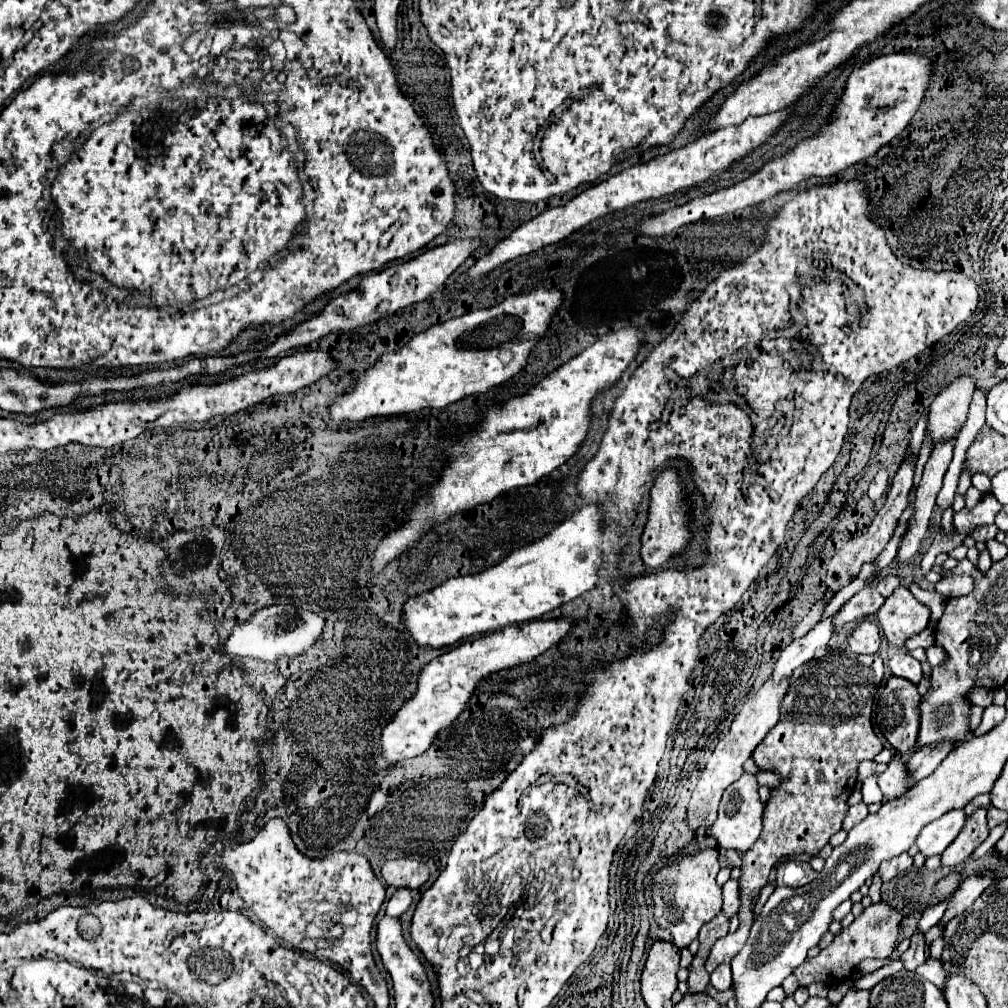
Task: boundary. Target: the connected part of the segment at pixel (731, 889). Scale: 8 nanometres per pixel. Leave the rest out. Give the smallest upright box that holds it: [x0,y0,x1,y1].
[722,880,740,918]

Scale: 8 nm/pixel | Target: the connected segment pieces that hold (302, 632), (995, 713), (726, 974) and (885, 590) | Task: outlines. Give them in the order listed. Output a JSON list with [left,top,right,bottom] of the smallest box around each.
[[224,606,324,662],[972,704,1006,736],[710,964,732,990],[876,576,900,598]]

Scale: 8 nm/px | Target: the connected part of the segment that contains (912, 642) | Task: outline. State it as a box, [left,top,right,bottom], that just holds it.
[904,628,934,650]

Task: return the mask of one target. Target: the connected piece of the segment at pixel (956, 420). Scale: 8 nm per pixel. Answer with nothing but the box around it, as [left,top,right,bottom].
[926,376,974,448]

